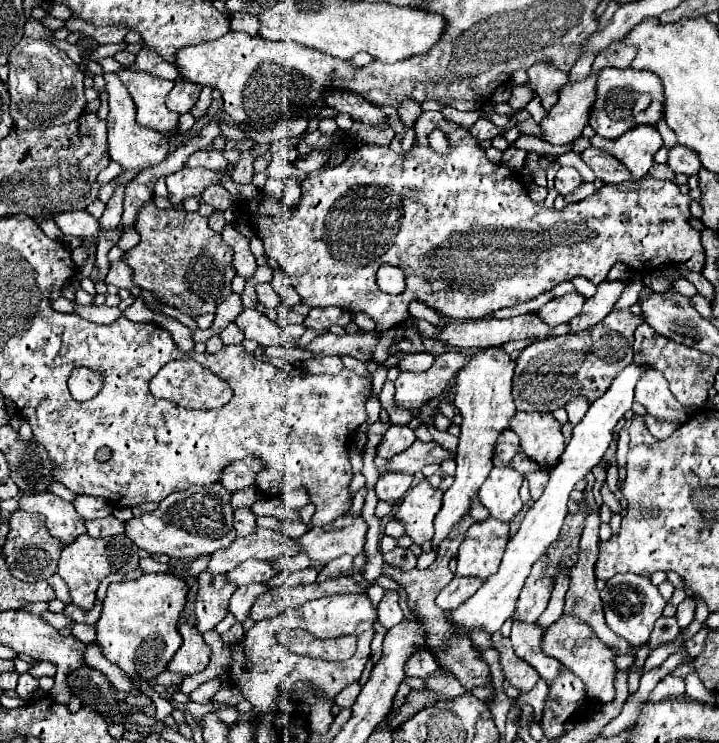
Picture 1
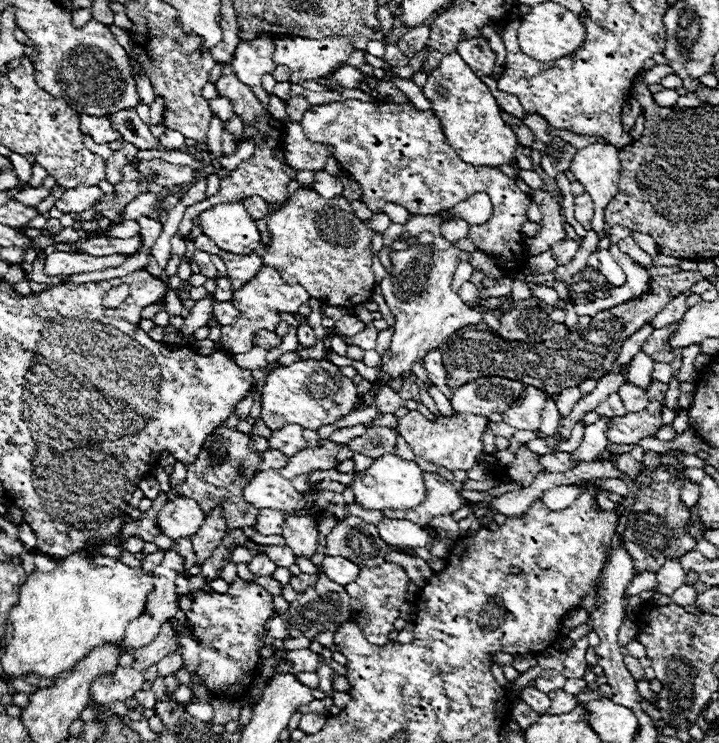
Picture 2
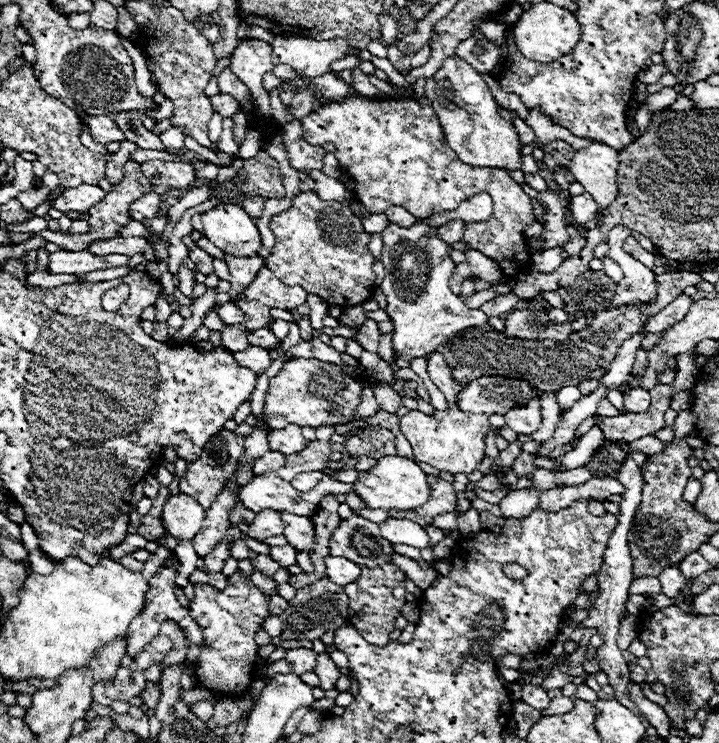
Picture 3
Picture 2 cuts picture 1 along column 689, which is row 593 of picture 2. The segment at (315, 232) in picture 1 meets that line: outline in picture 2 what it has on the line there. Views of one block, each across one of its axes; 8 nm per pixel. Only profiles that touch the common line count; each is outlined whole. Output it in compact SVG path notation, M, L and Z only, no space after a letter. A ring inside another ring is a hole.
M236 578L224 594L206 594L202 590L194 594L188 620L198 634L200 646L200 664L196 674L212 694L242 696L248 692L248 686L254 678L254 670L260 660L258 650L264 646L258 636L266 634L264 624L272 614L272 594L242 578Z

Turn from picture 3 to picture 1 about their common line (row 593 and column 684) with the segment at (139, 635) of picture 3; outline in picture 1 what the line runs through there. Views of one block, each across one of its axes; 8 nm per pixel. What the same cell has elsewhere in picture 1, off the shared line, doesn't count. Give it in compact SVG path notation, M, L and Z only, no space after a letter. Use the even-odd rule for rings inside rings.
M674 146L668 154L668 166L674 170L674 172L682 172L686 176L692 176L692 174L698 174L702 164L700 164L700 158L696 156L696 152L684 148L684 146Z

